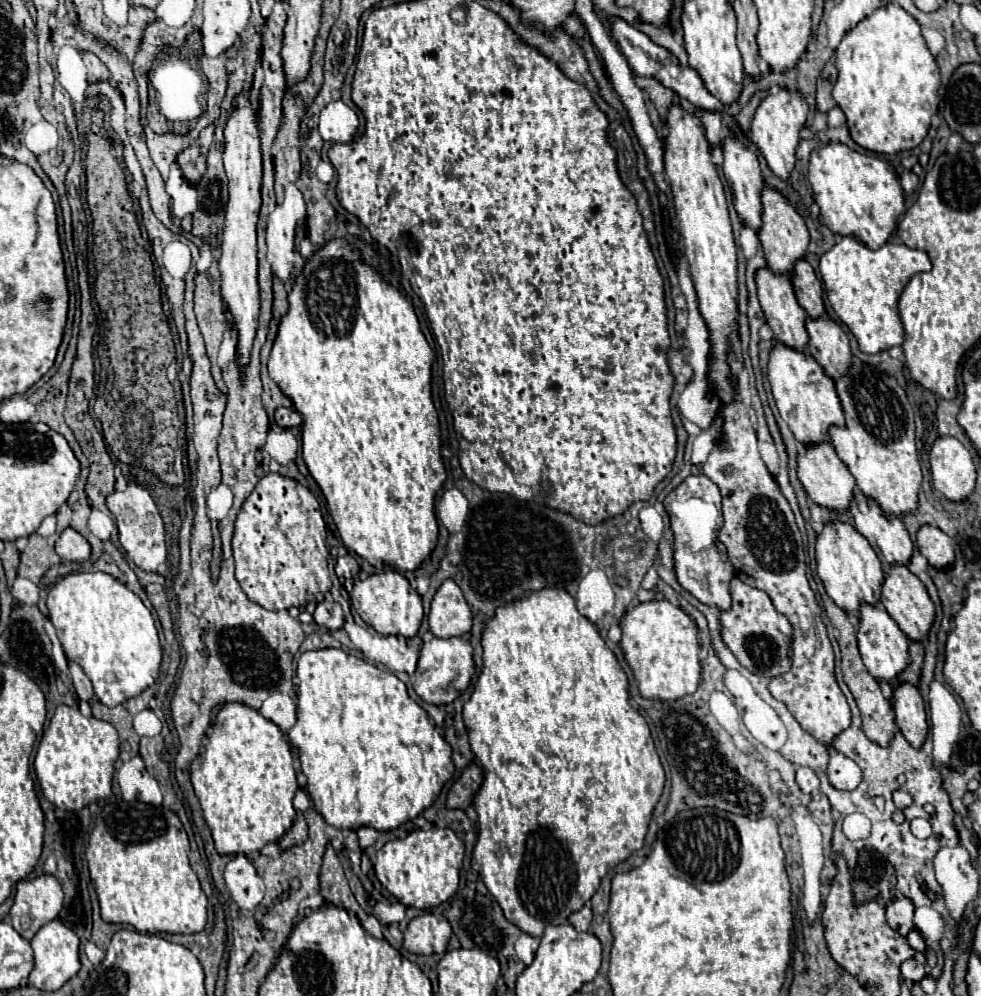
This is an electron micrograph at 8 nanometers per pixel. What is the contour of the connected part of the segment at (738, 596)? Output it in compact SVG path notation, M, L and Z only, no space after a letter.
M736 576L730 582L730 596L732 608L720 614L720 634L728 650L748 672L758 676L776 678L776 674L784 674L784 670L790 670L792 624L788 622L788 618L784 618L784 614L780 614L772 606L768 594L740 582L740 578Z

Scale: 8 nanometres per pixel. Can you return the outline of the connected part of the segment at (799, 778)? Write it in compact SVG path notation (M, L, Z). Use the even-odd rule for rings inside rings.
M800 766L800 768L796 770L796 784L800 786L800 790L802 790L804 794L810 794L814 788L820 786L816 772L814 772L812 768L806 768L806 766Z

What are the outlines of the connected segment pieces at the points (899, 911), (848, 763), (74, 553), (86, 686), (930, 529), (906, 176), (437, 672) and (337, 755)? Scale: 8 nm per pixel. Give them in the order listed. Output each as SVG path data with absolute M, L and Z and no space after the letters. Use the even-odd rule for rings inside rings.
M894 898L886 906L886 916L888 922L894 930L898 930L902 936L906 936L914 928L914 904L910 898Z
M830 750L830 764L828 764L828 780L834 788L840 790L854 790L860 780L862 780L862 772L856 766L856 762L852 762L850 758L838 754L836 750Z
M66 528L56 540L56 552L62 560L84 562L90 558L90 544L82 534L78 534L72 528Z
M70 662L70 676L72 676L72 684L76 688L78 698L84 702L92 702L92 698L94 698L92 682L88 680L88 676L82 672L82 668L76 662Z
M924 524L918 530L918 550L934 568L946 568L954 562L954 548L950 538L936 526Z
M904 172L900 176L900 184L902 184L902 188L904 188L906 194L912 194L916 190L916 186L918 186L918 176L914 172Z
M432 638L430 642L424 642L418 668L414 672L414 692L428 704L442 706L452 704L468 686L474 676L474 660L472 660L472 646L466 638Z
M342 648L304 652L298 660L296 674L300 678L298 720L288 732L288 738L298 748L302 772L308 778L306 790L314 808L328 824L348 830L358 830L360 826L394 830L432 806L454 774L452 748L436 732L428 714L408 696L402 680Z

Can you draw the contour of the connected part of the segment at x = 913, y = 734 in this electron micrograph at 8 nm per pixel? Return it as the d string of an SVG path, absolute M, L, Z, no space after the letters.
M894 682L892 690L892 710L896 716L896 726L914 748L920 748L928 734L924 700L918 688L908 682Z

